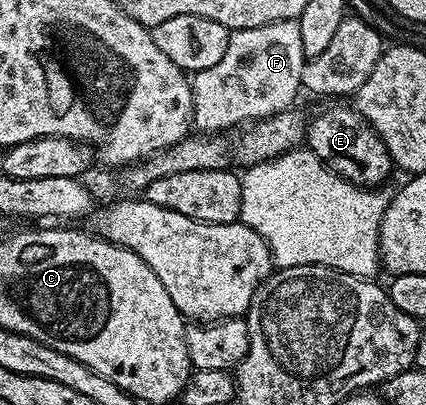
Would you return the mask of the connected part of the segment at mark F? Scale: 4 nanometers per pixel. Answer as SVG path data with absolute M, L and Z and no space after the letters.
M281 20L267 27L232 30L229 34L226 54L222 59L215 63L215 66L205 68L192 76L190 82L193 101L192 128L201 135L221 135L226 132L224 129L236 130L246 123L274 117L276 113L292 108L303 87L302 71L306 59L297 20Z

